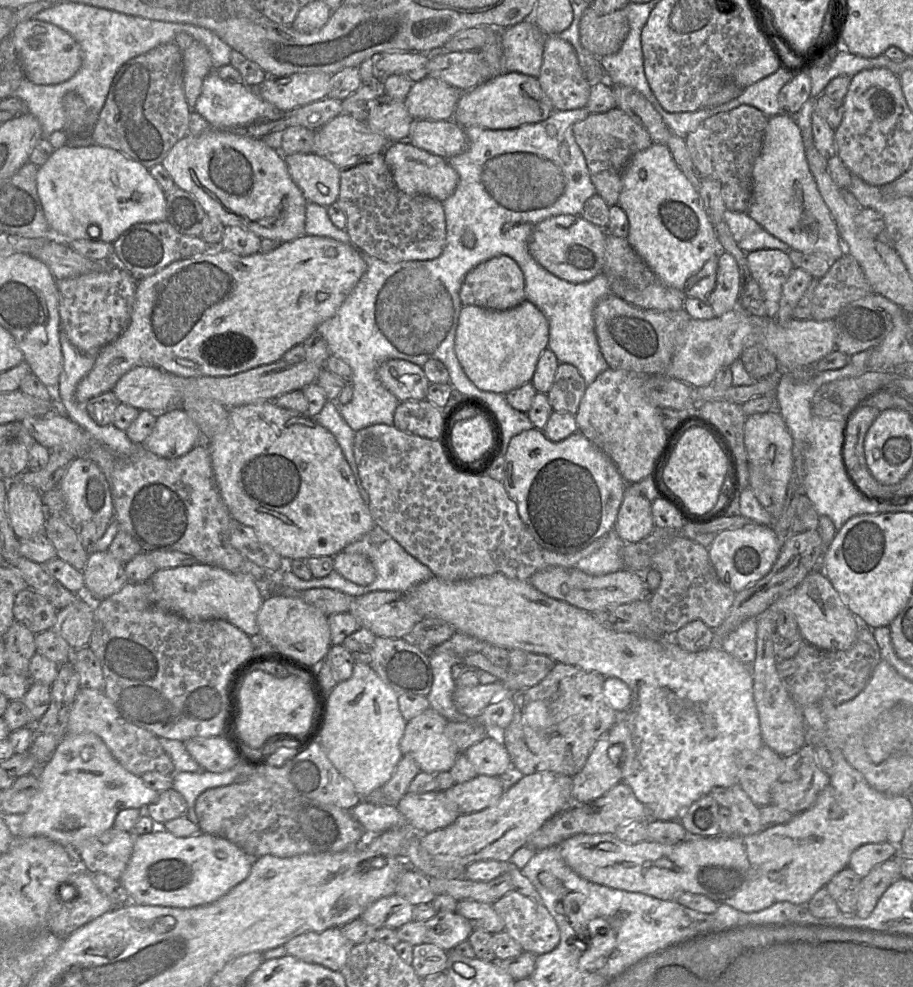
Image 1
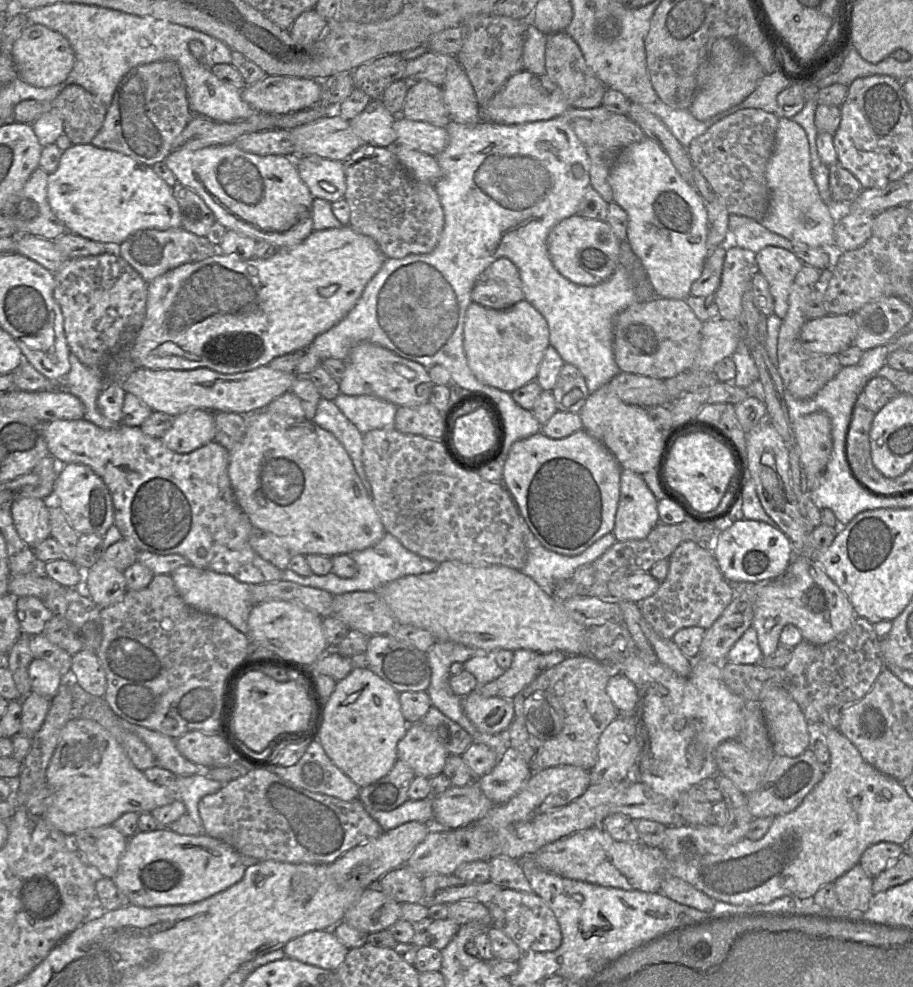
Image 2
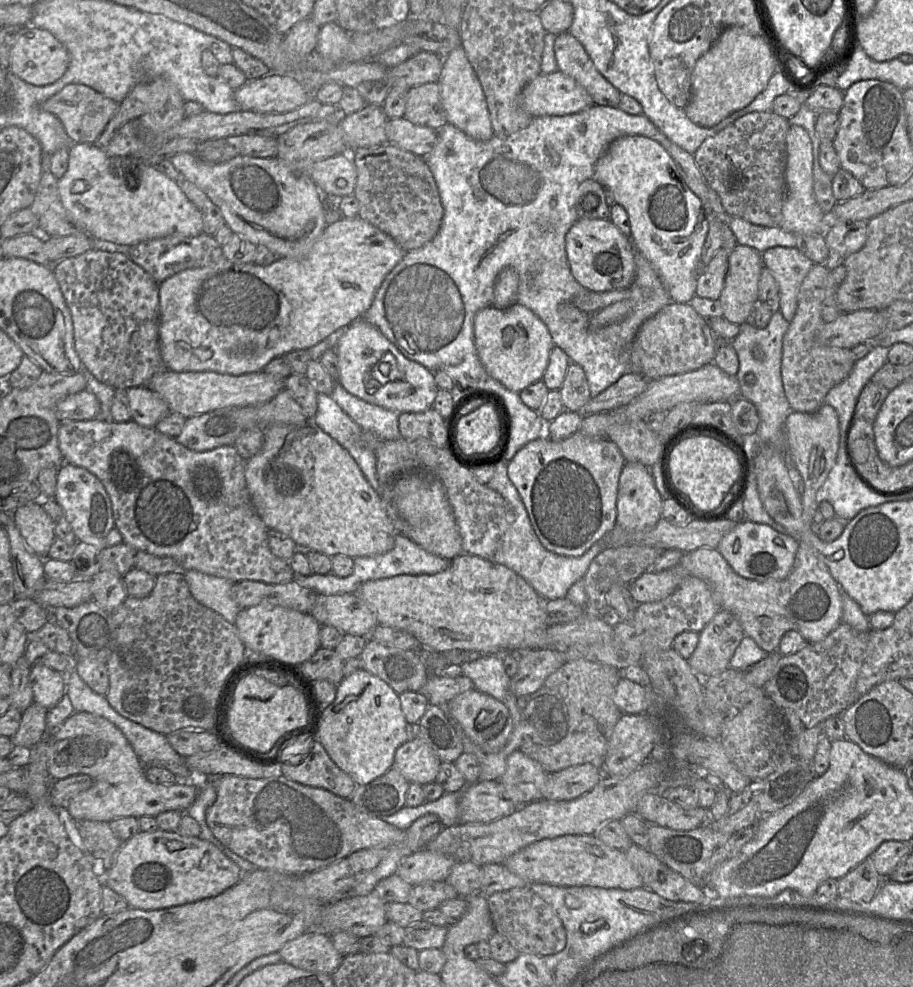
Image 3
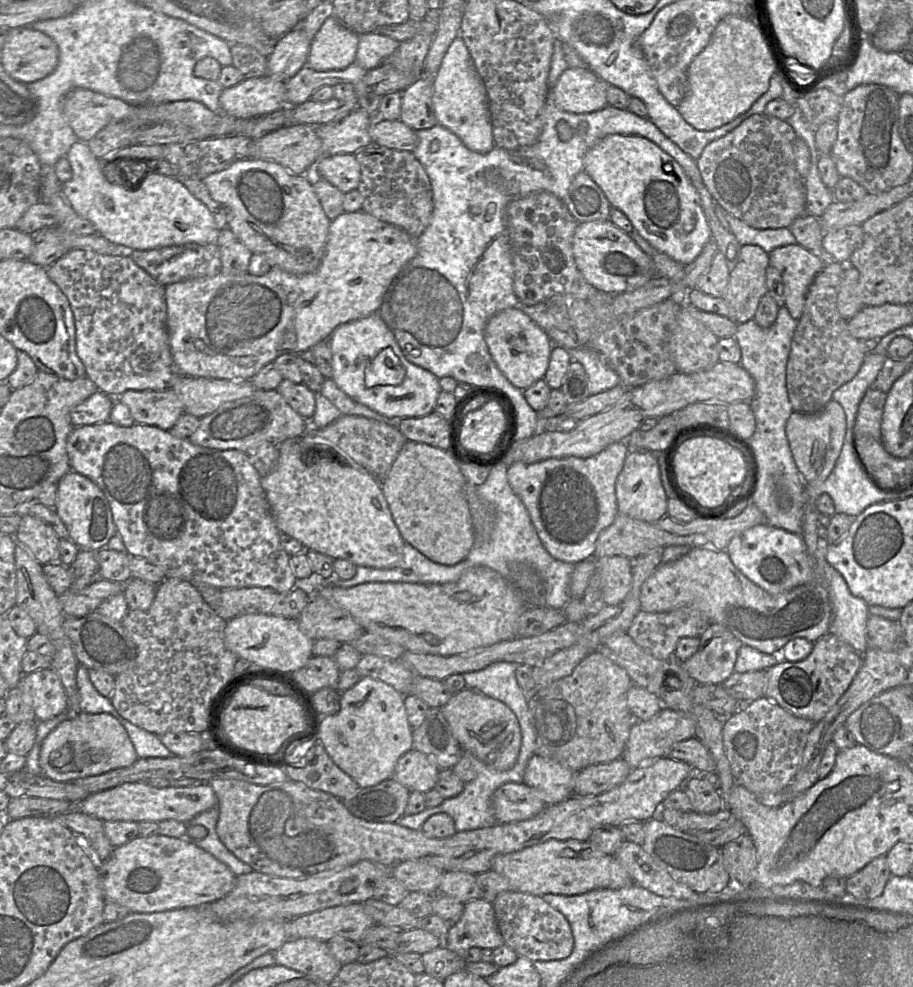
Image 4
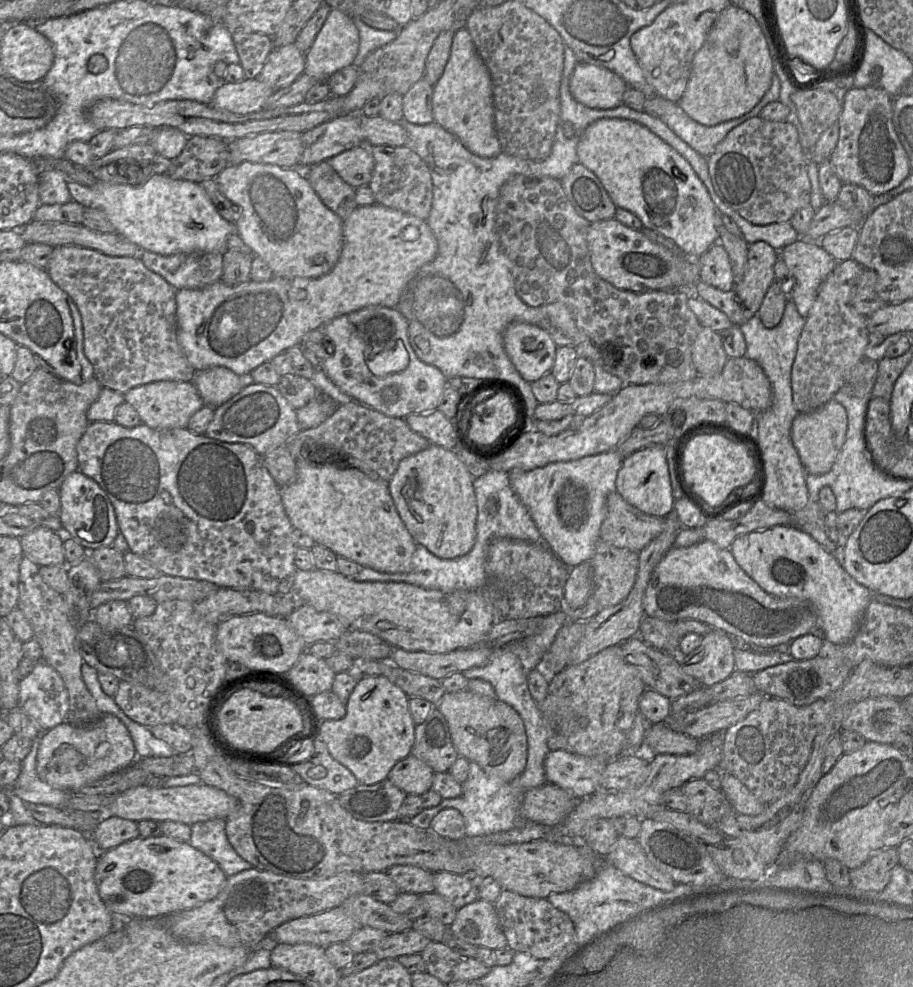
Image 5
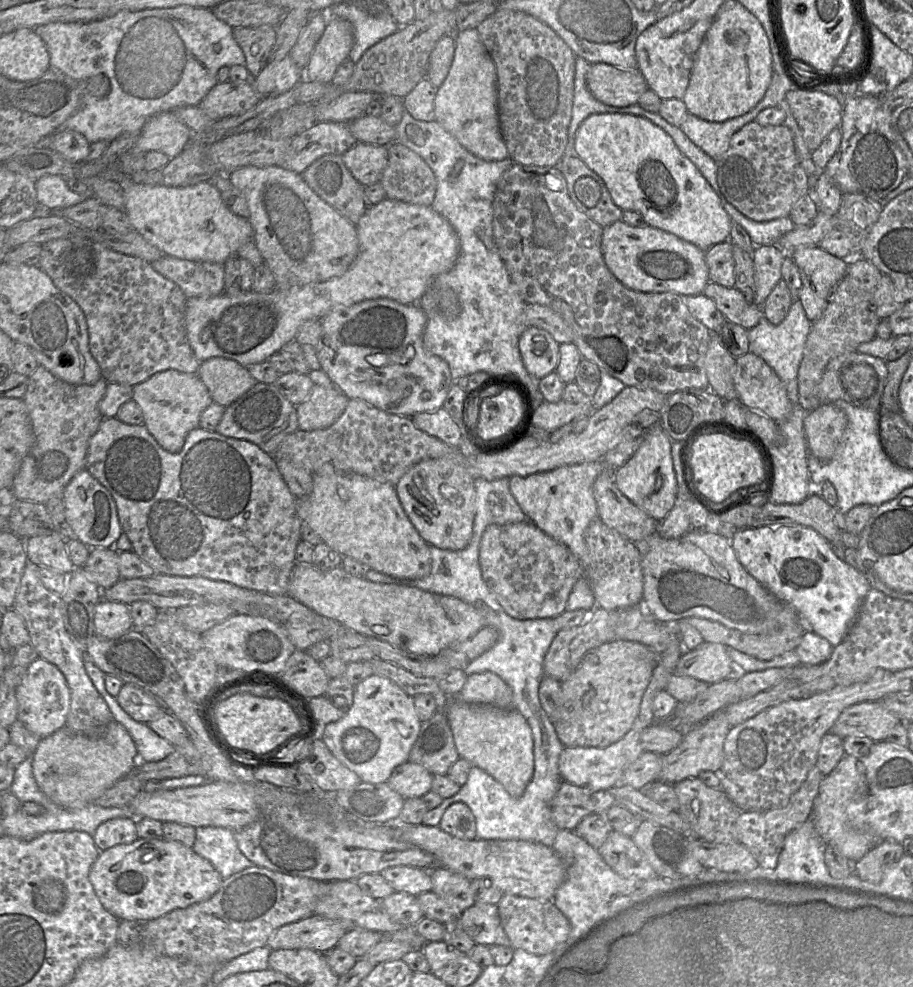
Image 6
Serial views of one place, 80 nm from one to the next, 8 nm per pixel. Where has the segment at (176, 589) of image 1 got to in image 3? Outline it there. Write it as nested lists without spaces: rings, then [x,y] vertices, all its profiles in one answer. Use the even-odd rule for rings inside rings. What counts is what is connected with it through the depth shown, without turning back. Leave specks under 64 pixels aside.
[[[196,570],[183,571],[183,575],[192,596],[200,604],[215,611],[230,624],[235,624],[241,609],[232,598],[232,581]]]

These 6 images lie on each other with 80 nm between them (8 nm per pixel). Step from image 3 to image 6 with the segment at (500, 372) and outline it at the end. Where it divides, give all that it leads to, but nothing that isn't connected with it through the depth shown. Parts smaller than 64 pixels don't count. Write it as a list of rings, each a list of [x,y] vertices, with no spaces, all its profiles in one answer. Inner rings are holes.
[[[526,327],[519,336],[518,348],[525,369],[536,380],[555,372],[559,344],[545,330]]]

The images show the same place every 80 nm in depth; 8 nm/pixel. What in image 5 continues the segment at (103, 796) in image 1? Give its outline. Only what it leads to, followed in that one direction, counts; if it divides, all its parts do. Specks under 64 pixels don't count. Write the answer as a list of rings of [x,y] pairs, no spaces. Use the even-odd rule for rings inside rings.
[[[106,713],[94,723],[75,725],[64,721],[43,732],[36,756],[36,772],[41,781],[55,789],[78,790],[130,767],[136,759],[137,751],[128,729],[119,718]],[[204,783],[190,784],[186,786],[173,786],[173,787],[159,787],[153,788],[147,784],[139,785],[136,787],[129,788],[117,795],[114,795],[109,804],[99,810],[98,812],[87,812],[87,813],[100,813],[101,820],[116,816],[128,820],[139,822],[141,820],[152,820],[152,821],[174,821],[192,825],[199,821],[207,821],[215,818],[226,819],[227,816],[237,808],[237,799],[233,796],[228,795],[225,791],[209,786]]]

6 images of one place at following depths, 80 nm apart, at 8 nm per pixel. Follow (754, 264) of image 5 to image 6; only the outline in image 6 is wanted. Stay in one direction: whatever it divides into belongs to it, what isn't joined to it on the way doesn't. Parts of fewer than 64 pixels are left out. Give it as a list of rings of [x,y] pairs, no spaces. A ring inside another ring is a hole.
[[[778,245],[756,246],[751,254],[754,263],[753,303],[762,307],[774,286],[782,280],[781,266],[788,253]]]

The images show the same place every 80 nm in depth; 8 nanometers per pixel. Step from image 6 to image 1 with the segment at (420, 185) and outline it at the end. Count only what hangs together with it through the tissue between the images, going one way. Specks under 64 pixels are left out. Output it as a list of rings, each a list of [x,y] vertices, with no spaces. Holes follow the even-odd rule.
[[[383,153],[371,154],[338,167],[340,191],[337,203],[346,215],[346,232],[362,254],[387,263],[433,260],[441,255],[446,243],[444,209],[438,200],[426,195],[407,195],[396,186]]]

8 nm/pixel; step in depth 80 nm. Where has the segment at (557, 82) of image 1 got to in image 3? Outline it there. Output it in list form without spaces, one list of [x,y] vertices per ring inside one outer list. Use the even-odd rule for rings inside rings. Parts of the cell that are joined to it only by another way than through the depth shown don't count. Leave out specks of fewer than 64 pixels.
[[[569,32],[555,36],[557,71],[573,78],[592,98],[593,104],[617,107],[621,93],[595,68],[581,43]]]

